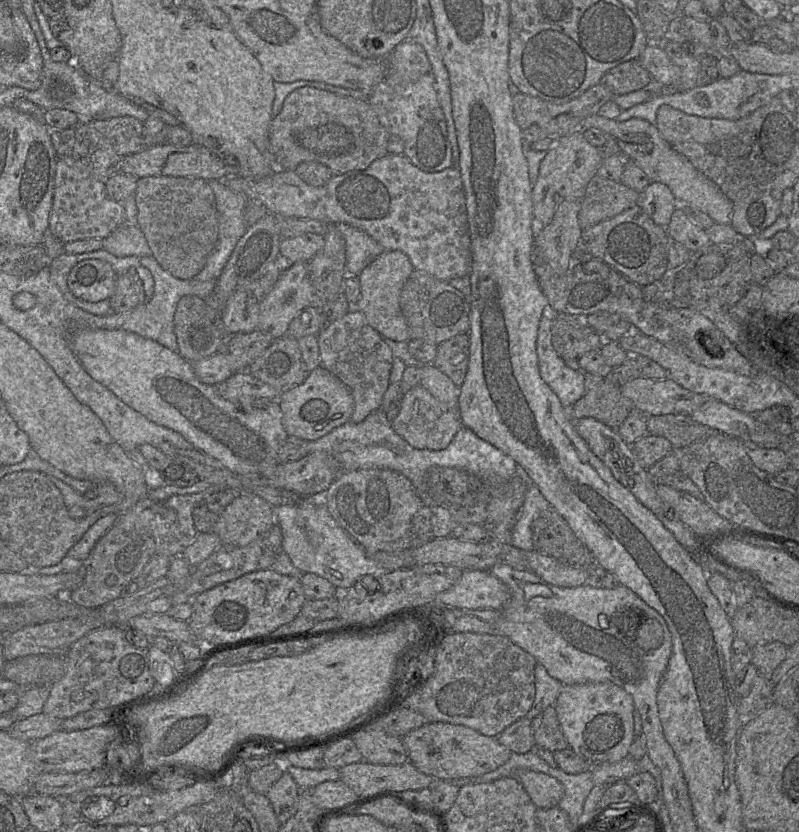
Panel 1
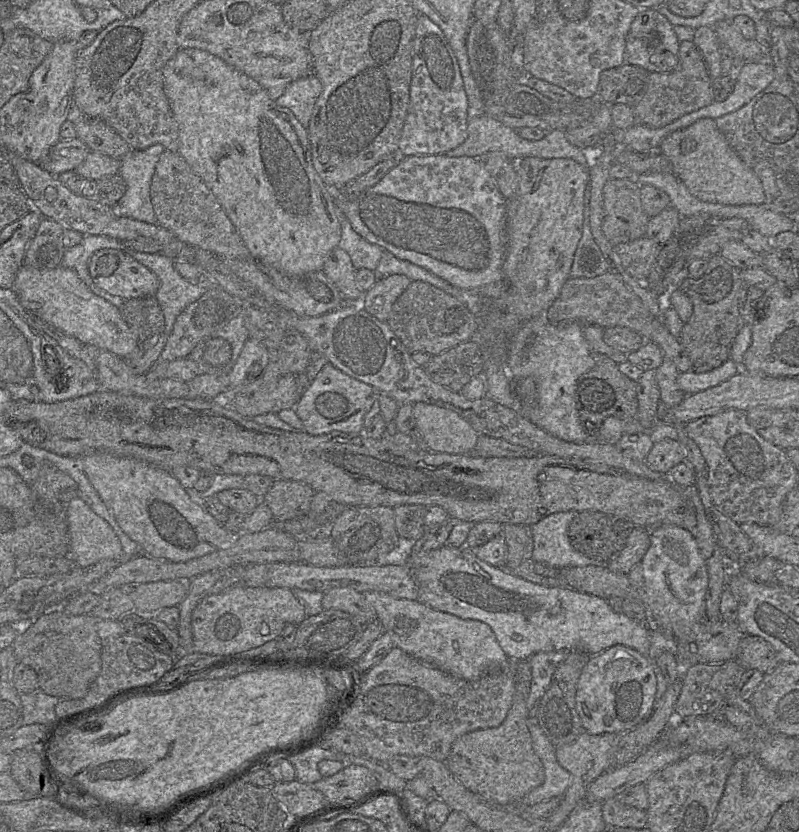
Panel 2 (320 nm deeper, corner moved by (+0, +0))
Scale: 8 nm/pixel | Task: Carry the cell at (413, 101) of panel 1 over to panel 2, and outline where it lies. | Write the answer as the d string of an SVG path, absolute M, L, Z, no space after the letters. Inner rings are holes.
M418 14L412 58L410 101L399 140L398 154L443 155L467 138L468 101L456 56L441 28Z

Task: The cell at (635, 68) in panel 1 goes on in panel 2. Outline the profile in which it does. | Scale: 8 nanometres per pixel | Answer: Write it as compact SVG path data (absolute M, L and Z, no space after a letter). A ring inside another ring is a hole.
M623 63L601 72L597 96L609 105L634 107L644 96L649 73L646 69Z

